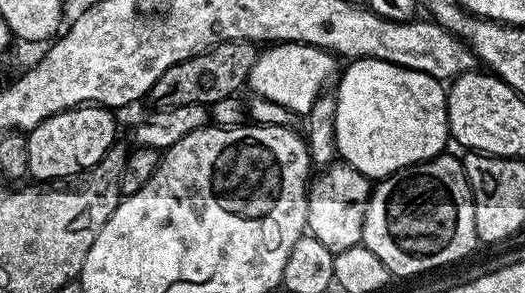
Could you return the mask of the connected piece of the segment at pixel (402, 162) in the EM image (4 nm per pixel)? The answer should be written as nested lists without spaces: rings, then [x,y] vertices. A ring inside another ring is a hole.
[[[354,58],[336,79],[337,153],[370,180],[437,157],[450,145],[447,93],[442,79],[374,58]]]

